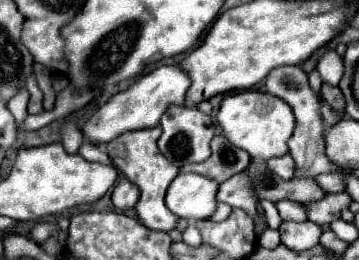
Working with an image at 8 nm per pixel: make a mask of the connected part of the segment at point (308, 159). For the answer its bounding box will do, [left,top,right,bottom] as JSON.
[267,66,339,178]

